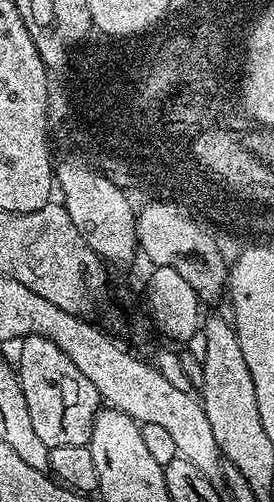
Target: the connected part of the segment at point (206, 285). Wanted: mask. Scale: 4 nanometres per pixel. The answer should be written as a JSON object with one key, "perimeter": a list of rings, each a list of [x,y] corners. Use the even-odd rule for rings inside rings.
{"perimeter":[[[154,198],[137,211],[137,235],[142,252],[149,254],[151,264],[170,266],[189,280],[201,301],[217,299],[226,294],[230,268],[221,256],[218,240],[191,214],[190,208],[165,199]]]}

